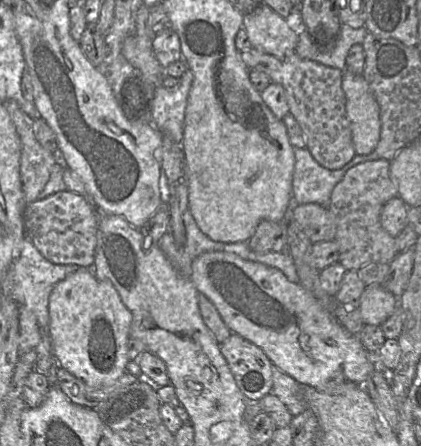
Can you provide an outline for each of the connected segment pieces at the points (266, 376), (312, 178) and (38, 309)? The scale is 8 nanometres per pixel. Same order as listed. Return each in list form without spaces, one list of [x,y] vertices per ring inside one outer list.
[[[232,333],[220,344],[235,382],[249,403],[258,402],[272,392],[272,362],[256,345]]]
[[[294,148],[295,166],[293,172],[293,199],[298,204],[318,204],[329,207],[331,193],[341,181],[347,170],[366,161],[380,159],[372,152],[367,155],[355,155],[351,161],[338,170],[329,170],[321,166],[305,148]]]
[[[28,239],[20,243],[20,252],[11,268],[2,281],[2,290],[5,295],[32,311],[38,321],[39,327],[49,331],[49,297],[54,286],[67,275],[74,272],[78,266],[54,264],[47,260]]]

